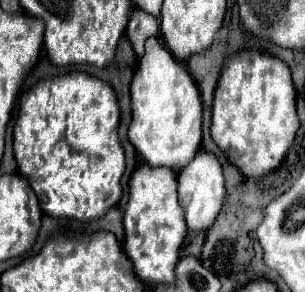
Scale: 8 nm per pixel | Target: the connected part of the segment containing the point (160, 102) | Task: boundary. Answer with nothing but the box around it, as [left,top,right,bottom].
[129,38,201,172]

